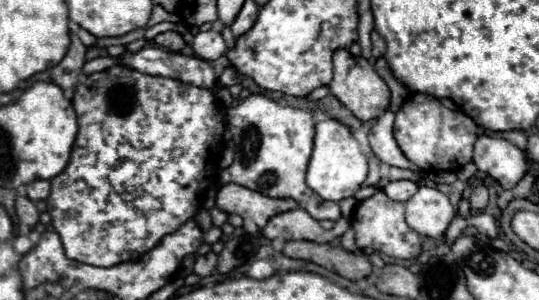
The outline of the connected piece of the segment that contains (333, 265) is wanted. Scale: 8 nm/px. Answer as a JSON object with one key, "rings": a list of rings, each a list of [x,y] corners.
{"rings":[[[288,241],[282,253],[286,257],[306,259],[316,265],[322,265],[350,281],[364,279],[372,273],[372,263],[368,261],[366,255],[356,255],[340,247],[332,247],[328,243],[322,245],[322,243],[312,243],[312,241]]]}

